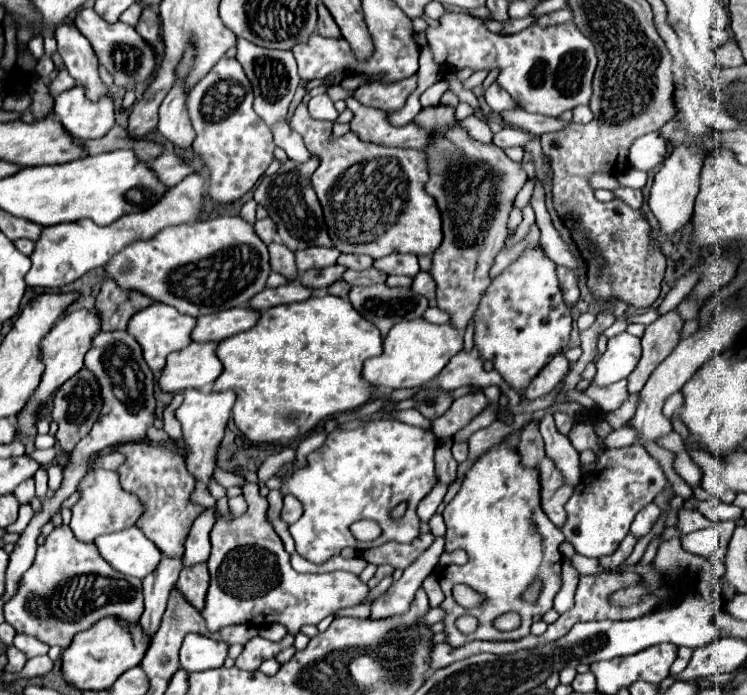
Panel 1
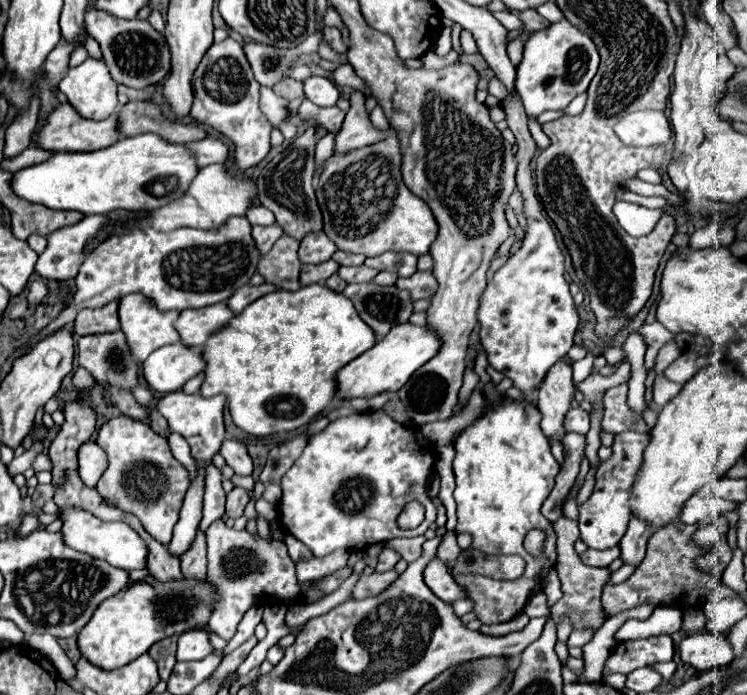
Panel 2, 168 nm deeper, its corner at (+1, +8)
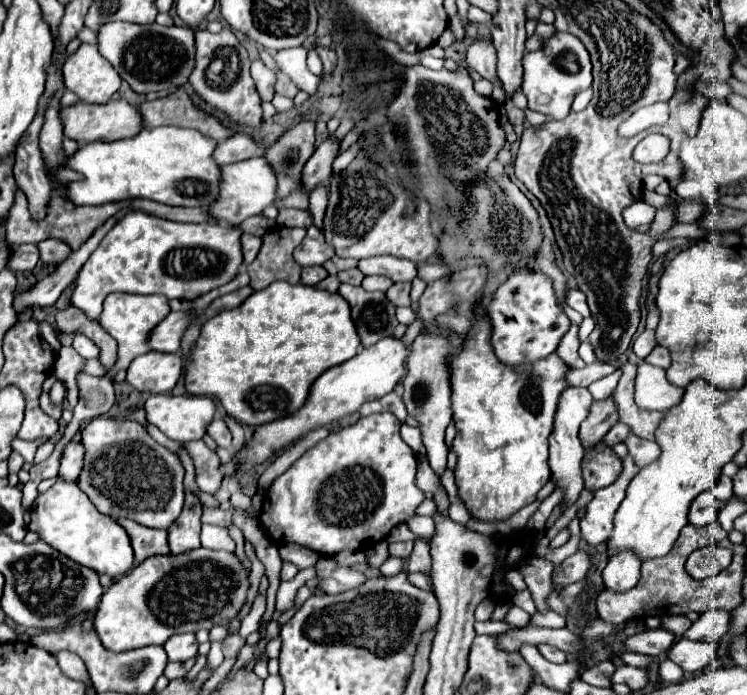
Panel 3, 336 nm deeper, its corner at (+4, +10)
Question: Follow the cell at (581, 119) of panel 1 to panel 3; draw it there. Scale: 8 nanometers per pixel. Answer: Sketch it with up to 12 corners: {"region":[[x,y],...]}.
{"region":[[592,88],[580,92],[572,102],[572,112],[580,112],[592,98]]}

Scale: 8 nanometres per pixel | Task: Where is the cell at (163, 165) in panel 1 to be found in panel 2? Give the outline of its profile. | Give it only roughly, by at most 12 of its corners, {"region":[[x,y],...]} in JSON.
{"region":[[205,138],[187,144],[199,168],[225,162],[229,146],[223,140]]}

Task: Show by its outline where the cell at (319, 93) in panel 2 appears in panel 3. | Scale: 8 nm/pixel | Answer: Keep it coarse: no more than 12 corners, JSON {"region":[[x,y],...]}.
{"region":[[280,50],[274,60],[300,90],[314,96],[320,78],[306,66],[306,50]]}

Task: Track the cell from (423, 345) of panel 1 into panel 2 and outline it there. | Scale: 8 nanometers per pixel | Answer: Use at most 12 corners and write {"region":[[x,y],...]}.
{"region":[[397,324],[337,372],[341,400],[397,392],[437,354],[431,328]]}

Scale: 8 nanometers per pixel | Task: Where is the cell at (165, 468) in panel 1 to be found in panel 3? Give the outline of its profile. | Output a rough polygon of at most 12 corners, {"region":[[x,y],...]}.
{"region":[[94,418],[78,486],[110,516],[168,530],[184,466],[132,420]]}

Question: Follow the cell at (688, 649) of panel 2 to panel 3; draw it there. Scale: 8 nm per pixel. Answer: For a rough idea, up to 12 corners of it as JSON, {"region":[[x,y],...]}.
{"region":[[682,638],[668,658],[684,672],[706,668],[716,644]]}

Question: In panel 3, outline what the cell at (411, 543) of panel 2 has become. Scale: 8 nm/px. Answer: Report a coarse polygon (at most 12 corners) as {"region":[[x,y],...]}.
{"region":[[424,540],[414,542],[408,556],[408,572],[430,570],[430,548]]}

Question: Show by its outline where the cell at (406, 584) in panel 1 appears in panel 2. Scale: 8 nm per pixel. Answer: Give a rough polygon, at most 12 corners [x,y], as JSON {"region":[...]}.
{"region":[[397,572],[361,574],[353,586],[353,598],[367,598],[383,592],[395,582]]}

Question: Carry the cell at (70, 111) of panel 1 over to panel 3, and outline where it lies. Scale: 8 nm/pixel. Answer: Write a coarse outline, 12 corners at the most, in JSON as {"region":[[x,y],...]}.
{"region":[[96,46],[64,64],[64,84],[80,102],[106,104],[120,76]]}

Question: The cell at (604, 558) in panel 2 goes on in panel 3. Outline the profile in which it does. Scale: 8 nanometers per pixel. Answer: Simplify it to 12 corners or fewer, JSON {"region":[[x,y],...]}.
{"region":[[578,550],[552,576],[562,586],[578,582],[592,566],[590,554]]}

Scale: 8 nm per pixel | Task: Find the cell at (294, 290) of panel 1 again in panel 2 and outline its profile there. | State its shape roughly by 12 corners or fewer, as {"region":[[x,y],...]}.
{"region":[[263,282],[261,286],[239,288],[227,306],[231,312],[243,312],[257,298],[273,292],[275,286]]}

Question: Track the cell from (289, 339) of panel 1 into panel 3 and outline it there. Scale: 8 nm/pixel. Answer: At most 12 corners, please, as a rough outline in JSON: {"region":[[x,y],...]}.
{"region":[[274,282],[202,324],[186,390],[240,424],[354,358],[340,294]]}

